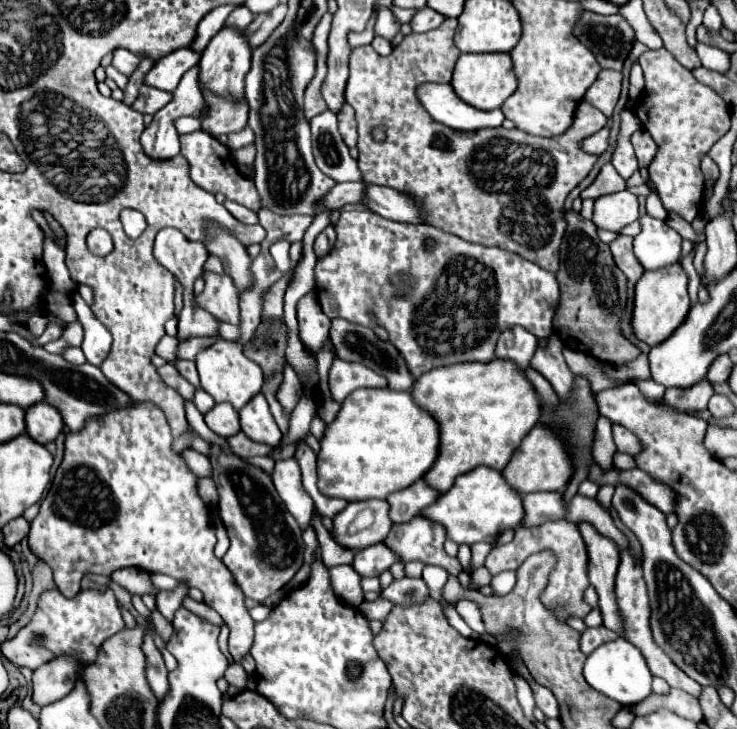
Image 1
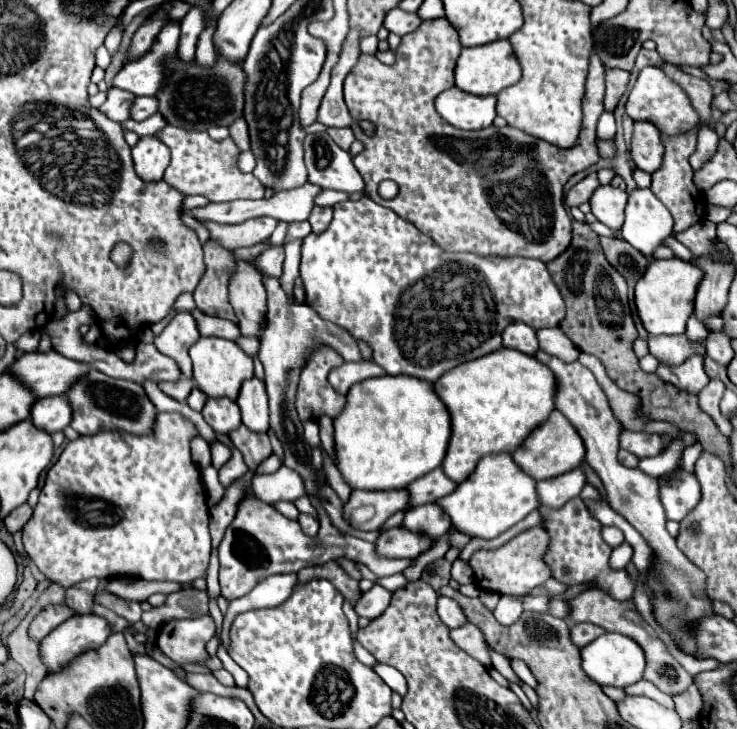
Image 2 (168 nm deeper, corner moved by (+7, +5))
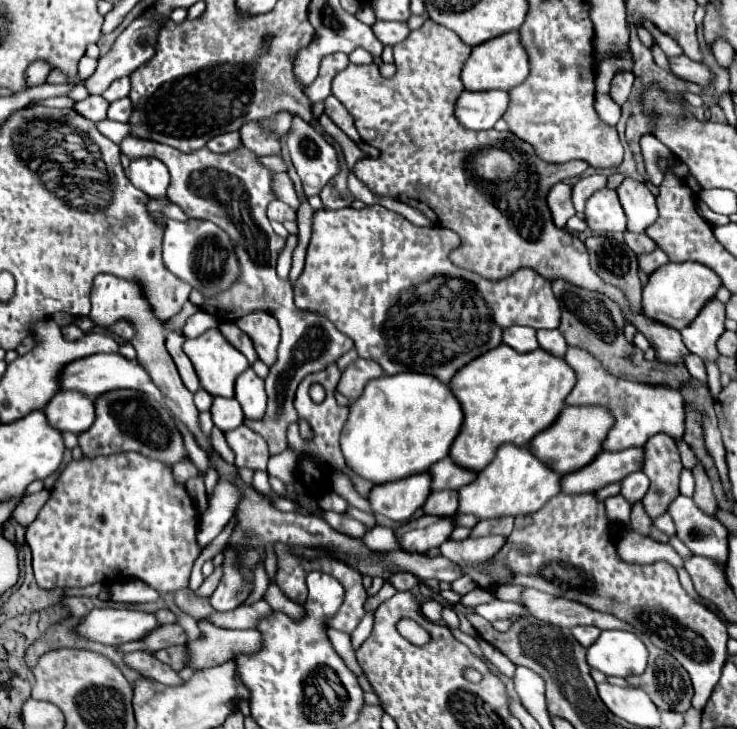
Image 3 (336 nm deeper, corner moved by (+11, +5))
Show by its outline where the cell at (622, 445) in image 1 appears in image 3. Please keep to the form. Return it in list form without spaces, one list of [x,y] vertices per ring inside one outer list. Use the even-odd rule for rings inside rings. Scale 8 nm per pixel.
[[[656,434],[644,444],[644,474],[650,478],[650,490],[642,498],[642,504],[650,518],[664,514],[668,504],[680,494],[678,476],[682,470],[680,454],[674,438],[668,434]]]

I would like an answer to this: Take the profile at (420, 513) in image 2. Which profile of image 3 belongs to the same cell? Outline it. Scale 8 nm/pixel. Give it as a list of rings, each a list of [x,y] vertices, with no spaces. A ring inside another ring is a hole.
[[[442,490],[436,494],[430,494],[428,500],[422,506],[424,514],[430,516],[452,516],[456,514],[456,490]]]

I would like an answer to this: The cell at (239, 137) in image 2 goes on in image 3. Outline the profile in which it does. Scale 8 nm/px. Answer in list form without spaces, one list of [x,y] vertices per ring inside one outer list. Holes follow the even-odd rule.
[[[248,122],[240,128],[240,140],[248,150],[252,150],[258,156],[280,154],[278,138],[268,138],[268,134],[264,134],[264,130],[256,126],[256,122]]]

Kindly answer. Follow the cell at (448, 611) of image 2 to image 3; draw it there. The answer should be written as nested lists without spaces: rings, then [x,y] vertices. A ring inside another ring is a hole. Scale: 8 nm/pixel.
[[[428,600],[428,602],[422,604],[424,616],[426,616],[428,620],[432,620],[432,622],[440,622],[440,620],[442,620],[442,608],[444,608],[444,606],[442,606],[438,600]]]

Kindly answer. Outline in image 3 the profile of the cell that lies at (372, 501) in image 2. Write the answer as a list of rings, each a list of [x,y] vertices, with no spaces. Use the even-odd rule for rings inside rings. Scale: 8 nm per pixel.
[[[428,472],[416,478],[404,478],[404,482],[388,482],[374,486],[368,494],[372,514],[388,516],[396,522],[406,522],[426,502],[430,490]]]

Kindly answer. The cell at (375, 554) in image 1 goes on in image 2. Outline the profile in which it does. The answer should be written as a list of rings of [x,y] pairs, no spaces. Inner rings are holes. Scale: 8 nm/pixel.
[[[396,526],[380,534],[376,542],[376,552],[388,558],[418,558],[434,544],[432,538],[420,532],[410,532],[404,526]]]

